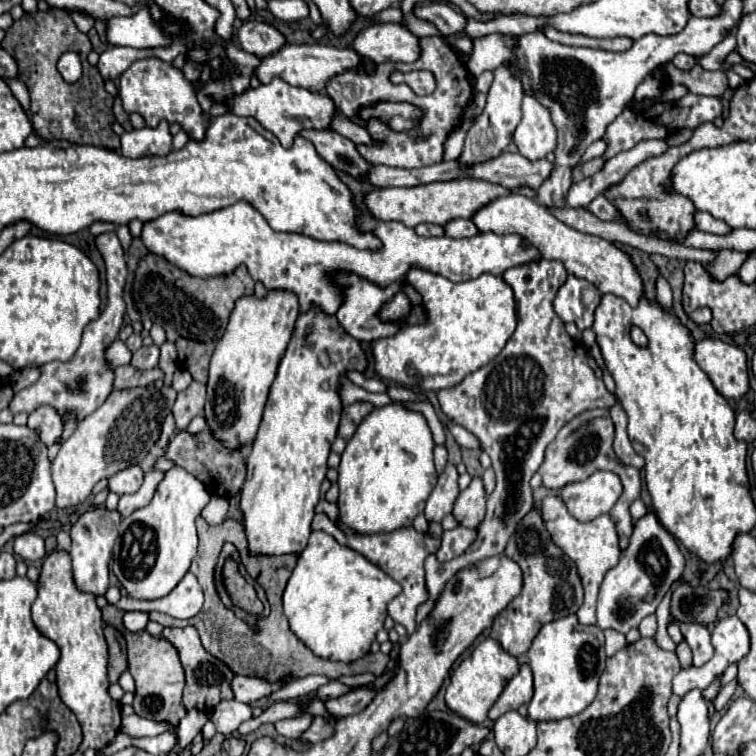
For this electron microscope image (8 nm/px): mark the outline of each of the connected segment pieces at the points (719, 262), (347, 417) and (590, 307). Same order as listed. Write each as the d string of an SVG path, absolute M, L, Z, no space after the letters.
M723 249L719 253L719 257L711 265L707 265L707 269L709 269L709 273L715 279L723 281L729 275L737 273L741 269L741 265L747 261L749 255L751 255L751 251L729 251L729 249Z
M353 403L353 405L347 405L343 409L343 417L341 417L341 423L339 423L339 435L343 439L349 439L355 433L359 421L363 421L363 417L367 413L371 413L371 409L373 409L371 403Z
M567 277L565 285L557 291L555 313L565 321L573 321L581 331L589 329L595 321L595 309L601 303L601 293L595 285L579 277Z

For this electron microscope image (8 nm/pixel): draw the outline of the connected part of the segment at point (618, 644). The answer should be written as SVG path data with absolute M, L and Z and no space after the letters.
M613 629L605 631L605 651L607 651L607 657L613 657L625 645L627 645L627 641L625 641L623 633L615 633Z

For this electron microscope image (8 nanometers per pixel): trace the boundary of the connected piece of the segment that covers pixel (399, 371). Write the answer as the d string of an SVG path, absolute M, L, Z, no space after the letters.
M415 267L405 275L405 281L409 285L413 285L417 289L417 293L421 295L423 305L427 309L427 323L411 325L411 327L407 325L403 331L395 333L393 337L377 339L373 343L375 371L385 379L391 379L391 381L401 383L405 387L419 385L425 391L439 391L445 387L453 387L465 375L473 373L475 369L487 365L493 357L497 357L517 327L513 289L505 283L505 279L501 275L485 273L485 275L479 275L477 279L471 279L471 281L453 283L443 275Z

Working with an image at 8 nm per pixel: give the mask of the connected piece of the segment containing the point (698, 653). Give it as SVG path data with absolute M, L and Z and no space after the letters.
M677 623L683 631L683 637L687 639L691 651L693 651L693 665L703 667L713 657L713 647L709 641L709 631L703 625L683 625Z

